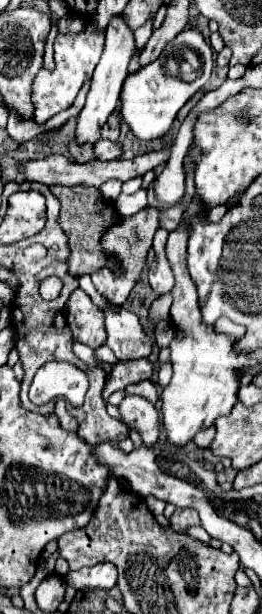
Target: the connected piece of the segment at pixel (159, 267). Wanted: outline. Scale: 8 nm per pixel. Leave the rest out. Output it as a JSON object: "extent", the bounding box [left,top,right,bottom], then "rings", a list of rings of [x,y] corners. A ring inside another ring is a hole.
{"extent":[149,227,173,295],"rings":[[[159,227],[155,237],[153,237],[155,261],[149,267],[149,283],[157,295],[169,293],[173,287],[173,273],[171,273],[171,267],[169,267],[167,257],[165,257],[165,241],[167,241],[167,231]]]}

